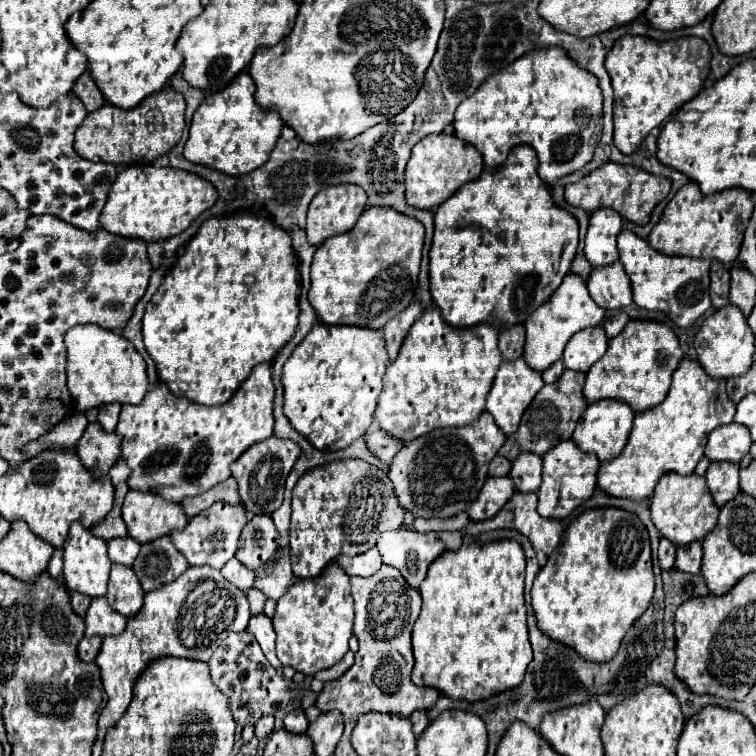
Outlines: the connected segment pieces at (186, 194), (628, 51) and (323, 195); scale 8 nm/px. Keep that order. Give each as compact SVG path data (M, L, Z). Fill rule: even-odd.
M130 165L122 169L112 183L108 201L100 215L100 227L128 239L142 239L146 243L166 241L210 209L218 199L218 193L210 183L198 179L198 175L186 175L186 171L174 171L172 167L152 165Z
M626 35L618 39L606 55L606 71L614 87L614 145L620 153L630 155L654 127L664 123L680 105L698 95L702 81L710 73L710 49L704 40L694 36L658 43L648 37Z
M334 185L322 189L308 207L306 237L318 247L328 237L350 231L366 207L366 193L358 185Z

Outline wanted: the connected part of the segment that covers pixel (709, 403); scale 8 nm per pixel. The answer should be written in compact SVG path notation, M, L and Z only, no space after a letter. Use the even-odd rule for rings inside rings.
M684 359L680 363L680 367L672 375L672 387L670 387L666 399L658 407L654 407L650 411L644 411L644 413L638 413L634 417L634 427L632 427L632 433L630 433L630 439L628 439L624 451L616 459L604 461L600 465L600 471L598 471L598 487L606 495L612 495L612 497L634 499L634 501L648 499L654 493L654 487L656 487L658 479L664 473L674 471L678 475L690 475L694 471L696 463L704 455L704 447L706 447L708 433L712 429L716 429L718 425L732 423L734 411L736 411L736 403L726 399L726 383L724 381L716 381L716 379L710 379L708 375L704 375L704 369L702 369L702 365L698 361Z

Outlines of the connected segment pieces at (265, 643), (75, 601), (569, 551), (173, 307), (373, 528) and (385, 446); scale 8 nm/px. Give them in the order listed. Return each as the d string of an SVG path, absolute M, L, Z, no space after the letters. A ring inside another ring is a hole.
M256 615L250 619L248 623L248 631L256 637L258 645L262 647L266 659L270 661L272 667L282 667L280 659L276 657L276 649L274 649L274 641L276 641L276 633L274 633L274 625L266 615Z
M70 593L70 605L72 605L72 609L74 609L76 615L84 617L86 611L88 611L88 607L90 607L90 599L86 599L86 595L74 595L74 593Z
M588 509L568 525L560 545L540 569L532 587L532 609L538 627L552 641L572 647L588 663L606 663L614 659L624 635L634 625L638 615L648 609L652 593L654 573L650 539L642 521L622 509Z
M236 213L230 217L222 217L222 219L208 219L202 223L198 233L188 243L184 255L176 261L176 265L164 277L162 287L154 293L154 297L146 305L146 313L142 319L142 341L144 341L146 351L156 363L158 377L168 385L168 389L174 395L186 397L200 405L222 405L236 393L236 389L250 375L254 365L272 361L278 355L278 351L290 341L298 325L298 311L300 311L298 309L298 259L294 255L290 235L286 235L286 231L280 231L280 227L274 225L270 219L254 217L250 213Z
M342 459L318 467L300 477L292 497L290 521L290 561L292 571L300 579L316 579L336 561L344 545L360 545L376 541L384 531L398 529L404 521L404 509L398 507L388 471L372 467L360 459ZM354 495L354 511L350 499Z
M370 429L366 435L366 447L370 449L372 455L376 455L382 463L390 463L390 459L400 451L402 443L392 441L390 435L378 429Z

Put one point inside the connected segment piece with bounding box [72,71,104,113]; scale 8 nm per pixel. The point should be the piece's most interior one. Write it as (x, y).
(85, 89)

